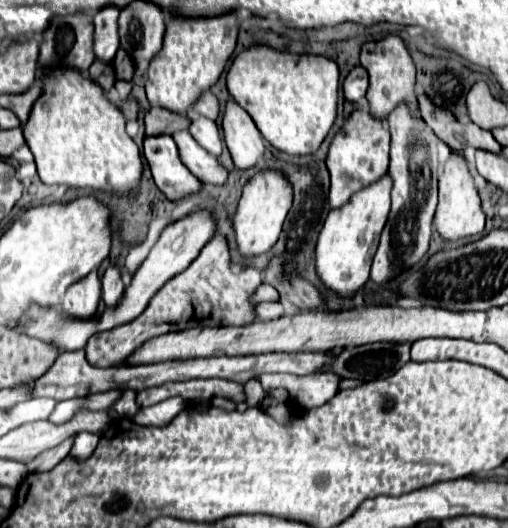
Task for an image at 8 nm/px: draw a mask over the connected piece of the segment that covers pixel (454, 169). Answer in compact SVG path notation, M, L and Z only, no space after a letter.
M460 154L450 156L448 162L440 168L438 180L440 180L440 202L434 216L434 230L446 242L474 238L480 232L484 232L484 212L480 210L480 198L478 198L468 162Z

